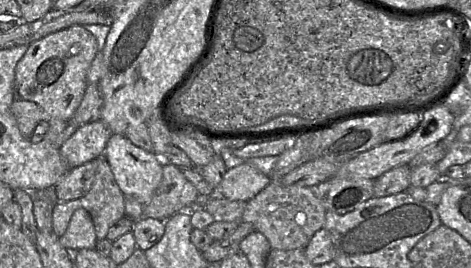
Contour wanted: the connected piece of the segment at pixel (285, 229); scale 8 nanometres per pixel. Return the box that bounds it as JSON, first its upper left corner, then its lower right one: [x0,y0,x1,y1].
[241,180,326,250]

